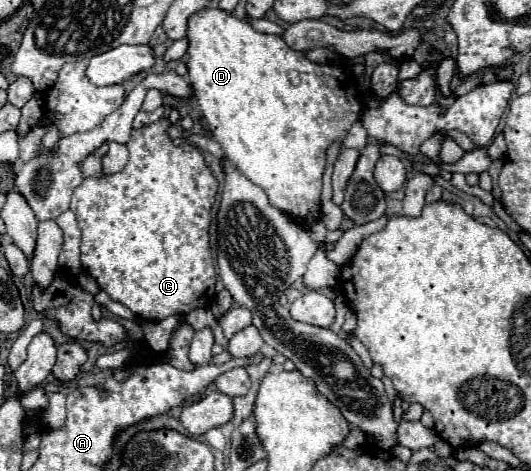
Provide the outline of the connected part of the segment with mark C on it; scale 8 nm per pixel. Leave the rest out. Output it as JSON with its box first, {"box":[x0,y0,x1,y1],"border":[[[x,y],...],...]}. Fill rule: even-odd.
{"box":[70,118,218,320],"border":[[[160,118],[160,122],[132,130],[126,144],[130,152],[128,166],[112,176],[86,178],[74,190],[70,202],[82,230],[82,268],[114,302],[124,304],[144,320],[162,320],[172,314],[188,314],[194,308],[208,308],[216,296],[208,230],[218,180],[206,166],[202,152],[188,142],[176,146],[168,136],[168,128],[168,118]]]}

